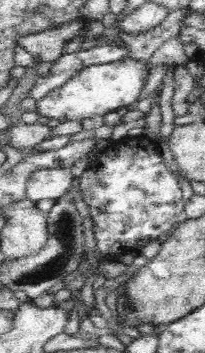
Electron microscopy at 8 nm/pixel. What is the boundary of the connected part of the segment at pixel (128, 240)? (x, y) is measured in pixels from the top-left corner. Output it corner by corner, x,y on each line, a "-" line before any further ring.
144,136
108,143
79,179
80,198
93,222
94,248
77,254
74,270
62,276
56,288
72,293
81,291
90,278
105,278
104,262
117,262
124,254
140,255
144,246
181,222
185,212
180,182
164,165
159,144

